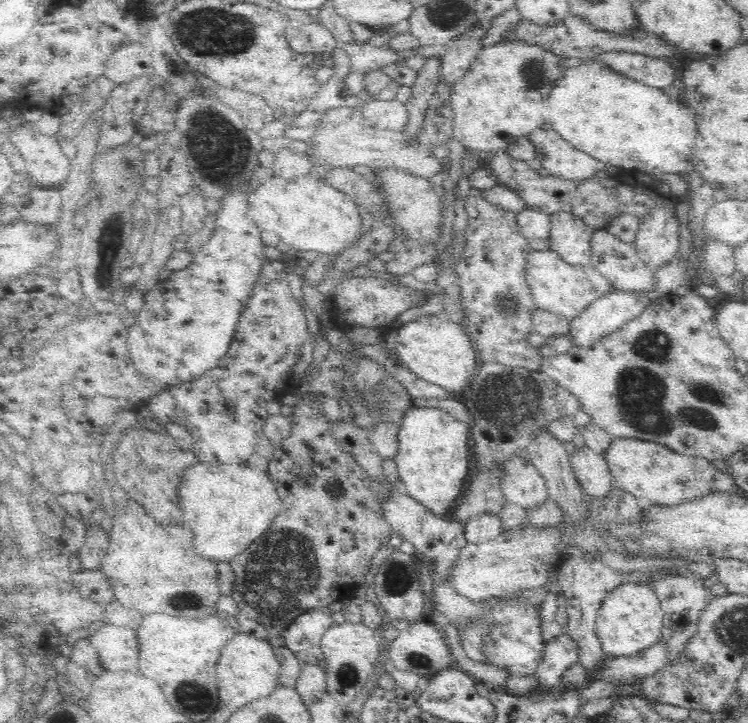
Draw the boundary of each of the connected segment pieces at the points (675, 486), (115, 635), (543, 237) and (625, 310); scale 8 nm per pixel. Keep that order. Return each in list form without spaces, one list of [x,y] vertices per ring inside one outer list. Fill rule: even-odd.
[[[614,439],[604,452],[615,485],[633,494],[646,505],[676,507],[714,492],[714,476],[720,471],[715,462],[681,454],[670,447],[637,439]]]
[[[101,624],[98,630],[83,629],[84,634],[100,654],[104,670],[138,670],[138,636],[134,628]]]
[[[526,208],[517,214],[517,225],[532,250],[543,251],[550,248],[551,218],[547,212]]]
[[[611,290],[609,294],[602,296],[596,300],[589,308],[586,308],[578,317],[571,320],[569,335],[574,345],[584,346],[594,343],[604,336],[616,332],[622,328],[626,322],[634,320],[636,316],[640,316],[642,312],[650,304],[654,293],[644,291],[618,291]]]

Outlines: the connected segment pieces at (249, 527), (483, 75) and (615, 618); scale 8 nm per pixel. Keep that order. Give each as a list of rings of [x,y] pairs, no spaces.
[[[260,459],[242,465],[196,462],[194,466],[190,466],[184,472],[182,482],[178,486],[178,498],[180,498],[180,510],[184,516],[184,522],[188,522],[188,526],[194,532],[196,552],[200,552],[200,556],[206,556],[212,560],[228,560],[228,558],[244,552],[244,548],[248,548],[248,544],[252,544],[252,540],[263,536],[283,507],[276,485],[270,480]]]
[[[519,39],[488,43],[464,76],[461,76],[447,89],[455,115],[453,138],[459,140],[466,149],[478,157],[497,150],[505,150],[506,146],[516,137],[527,137],[532,131],[546,127],[548,107],[546,106],[547,101],[544,99],[547,95],[544,90],[552,90],[553,84],[556,84],[557,81],[556,76],[560,76],[560,72],[564,70],[558,66],[558,58],[563,57]]]
[[[620,584],[604,598],[595,622],[601,651],[608,657],[639,654],[661,640],[662,619],[661,604],[652,588]]]

